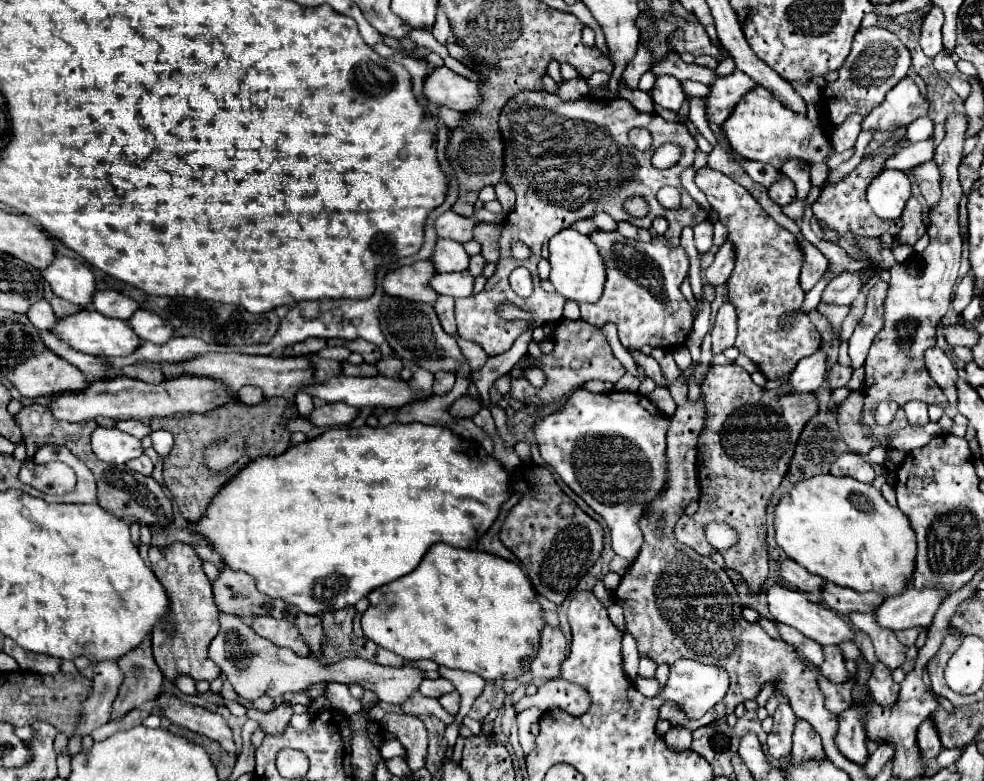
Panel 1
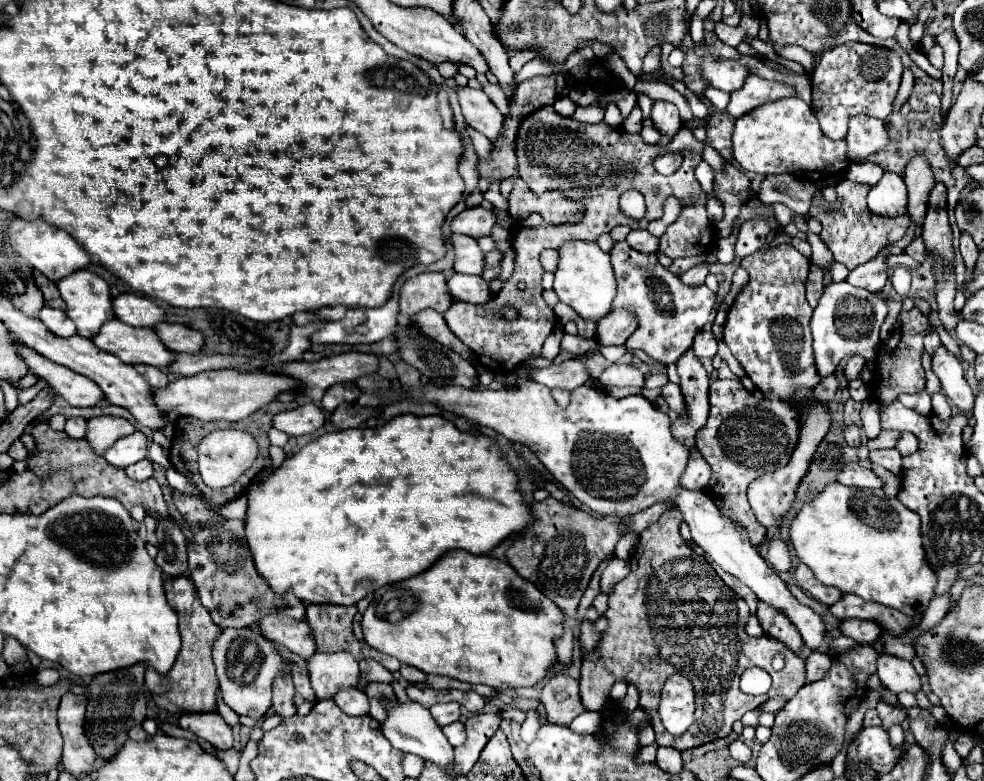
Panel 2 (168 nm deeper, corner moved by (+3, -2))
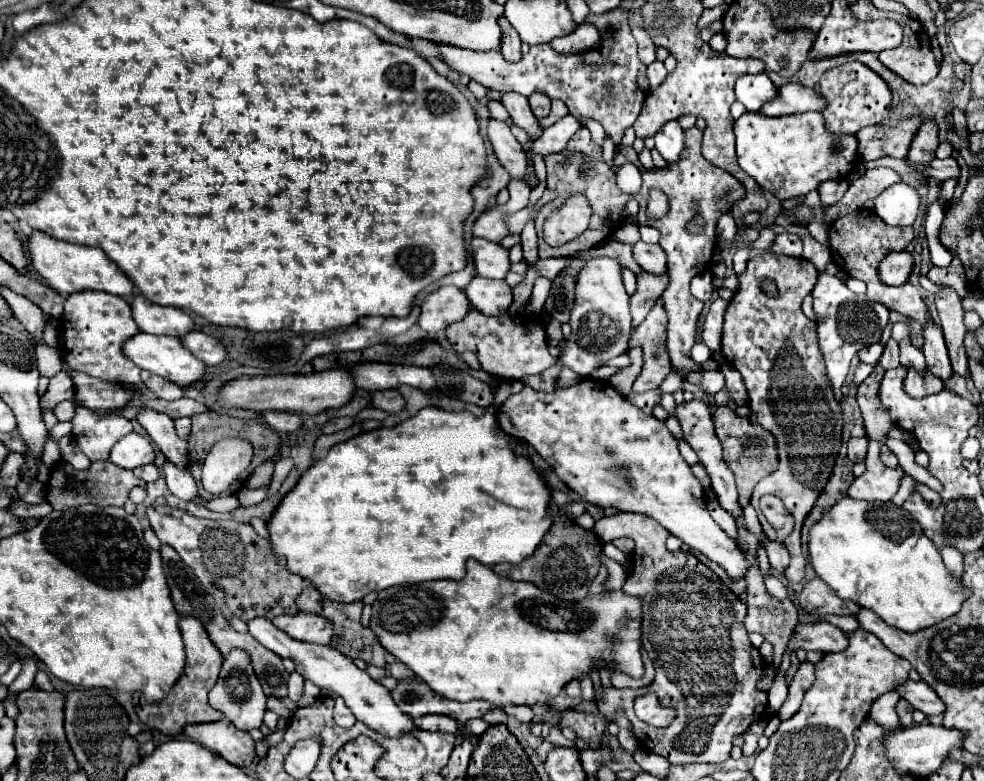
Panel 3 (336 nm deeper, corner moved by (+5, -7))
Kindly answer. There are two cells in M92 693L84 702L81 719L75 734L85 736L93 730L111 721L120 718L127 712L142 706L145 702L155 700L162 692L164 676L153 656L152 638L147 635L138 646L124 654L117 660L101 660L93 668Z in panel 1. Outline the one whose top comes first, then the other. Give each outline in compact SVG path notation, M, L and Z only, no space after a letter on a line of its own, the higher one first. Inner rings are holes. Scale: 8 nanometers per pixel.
M147 635L138 646L117 659L124 672L124 681L114 701L111 719L155 700L162 692L164 676L153 656L152 638Z
M101 660L95 663L92 671L92 693L84 702L83 719L75 732L82 737L111 721L114 701L125 677L117 660Z

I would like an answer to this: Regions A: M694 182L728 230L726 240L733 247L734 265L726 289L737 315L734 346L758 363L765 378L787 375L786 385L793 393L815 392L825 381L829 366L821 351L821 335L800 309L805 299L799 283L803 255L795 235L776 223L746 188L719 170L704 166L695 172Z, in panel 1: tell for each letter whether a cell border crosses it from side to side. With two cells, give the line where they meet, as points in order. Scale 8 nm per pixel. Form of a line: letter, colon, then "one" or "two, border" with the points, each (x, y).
A: two, border (820, 349), (803, 357), (788, 375)

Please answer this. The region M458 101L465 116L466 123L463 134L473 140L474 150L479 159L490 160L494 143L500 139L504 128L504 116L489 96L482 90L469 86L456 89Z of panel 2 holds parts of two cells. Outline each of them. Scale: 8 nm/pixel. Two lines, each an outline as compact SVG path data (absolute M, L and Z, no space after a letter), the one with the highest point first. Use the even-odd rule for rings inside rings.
M469 86L456 89L458 101L468 127L484 134L492 143L497 143L504 128L504 116L489 96L482 90Z
M468 126L465 127L463 134L473 140L473 144L475 145L474 150L479 159L490 160L494 143L490 142L484 134L480 134L480 132Z

